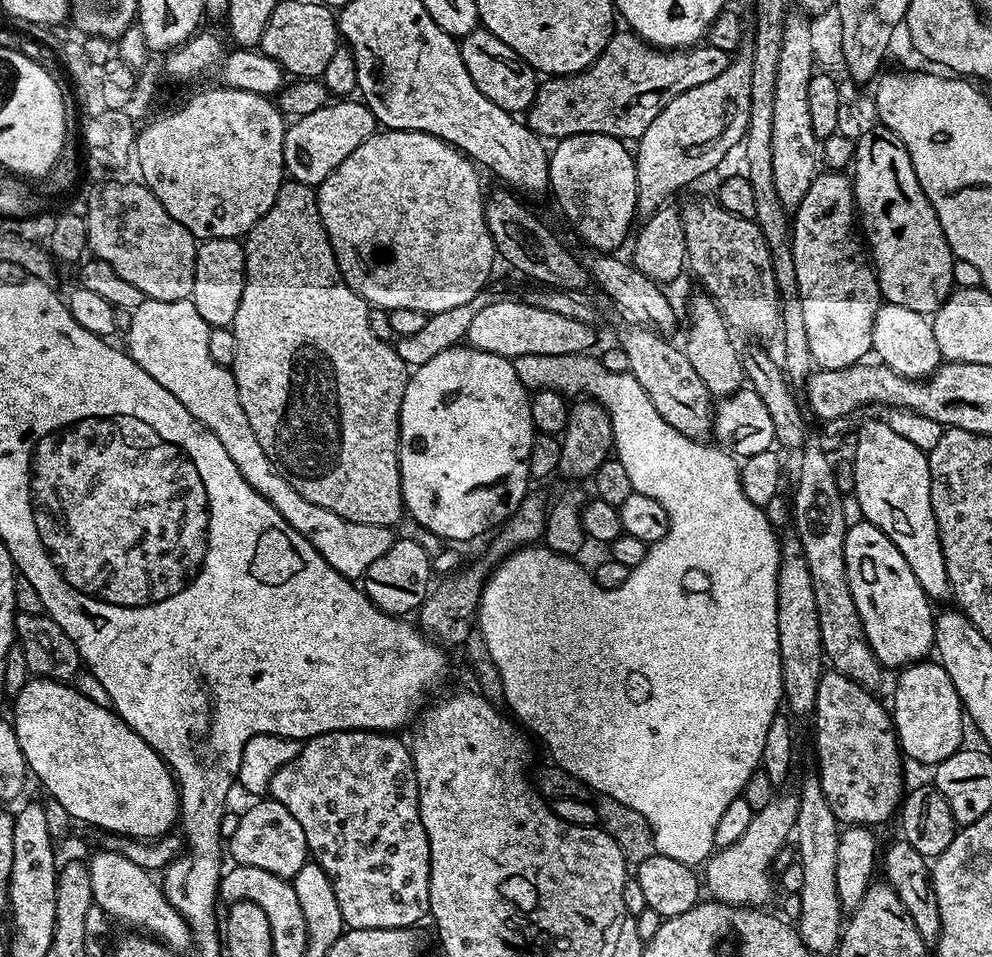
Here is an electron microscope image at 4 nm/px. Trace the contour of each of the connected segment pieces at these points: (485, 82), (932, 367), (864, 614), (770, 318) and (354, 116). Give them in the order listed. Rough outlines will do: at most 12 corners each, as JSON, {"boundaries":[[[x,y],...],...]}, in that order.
{"boundaries":[[[483,26],[459,41],[474,86],[494,106],[527,113],[534,69]],[[897,303],[875,312],[873,355],[927,379],[943,359],[927,315]],[[846,534],[854,606],[878,662],[903,670],[936,639],[933,605],[898,546]],[[712,198],[678,211],[687,267],[729,328],[779,329],[759,224]],[[340,98],[284,129],[284,171],[318,186],[377,131]]]}

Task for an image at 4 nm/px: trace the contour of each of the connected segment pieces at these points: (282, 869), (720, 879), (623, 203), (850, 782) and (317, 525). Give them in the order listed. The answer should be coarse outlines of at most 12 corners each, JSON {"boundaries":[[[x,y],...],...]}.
{"boundaries":[[[271,798],[240,812],[236,864],[296,876],[310,860],[298,818]],[[778,794],[750,827],[713,851],[711,899],[760,908],[789,843],[799,795]],[[604,133],[561,139],[548,182],[600,254],[627,241],[636,162]],[[831,670],[816,695],[822,794],[844,826],[906,795],[887,707]],[[191,299],[131,309],[126,351],[338,574],[397,539],[306,502],[258,446]]]}

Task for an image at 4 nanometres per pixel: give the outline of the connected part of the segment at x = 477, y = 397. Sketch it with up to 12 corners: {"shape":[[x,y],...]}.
{"shape":[[446,349],[408,377],[400,481],[448,540],[529,495],[529,389]]}

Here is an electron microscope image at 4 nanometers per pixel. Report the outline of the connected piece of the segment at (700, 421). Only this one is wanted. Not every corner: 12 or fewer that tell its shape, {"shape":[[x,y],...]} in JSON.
{"shape":[[635,322],[616,340],[654,410],[691,440],[714,397],[679,343]]}

